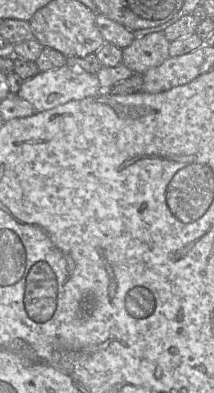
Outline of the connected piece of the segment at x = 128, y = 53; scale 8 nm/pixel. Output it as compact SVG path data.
M163 32L151 33L122 49L122 64L133 74L143 74L162 64L169 56L170 42Z

